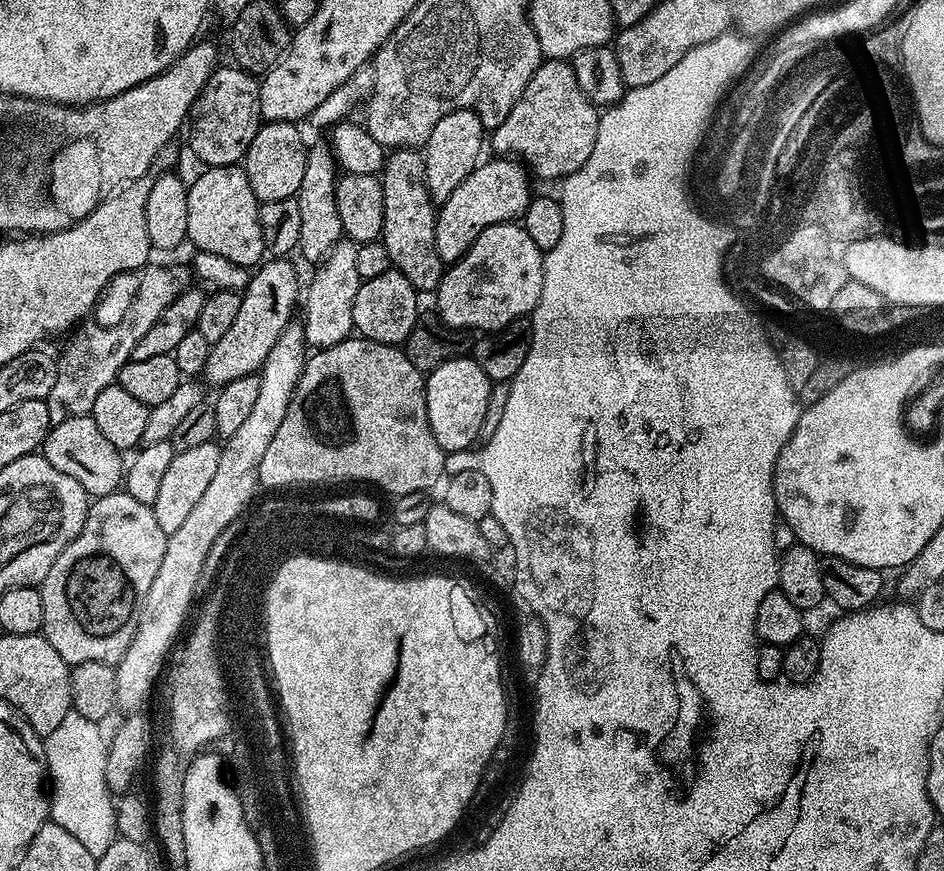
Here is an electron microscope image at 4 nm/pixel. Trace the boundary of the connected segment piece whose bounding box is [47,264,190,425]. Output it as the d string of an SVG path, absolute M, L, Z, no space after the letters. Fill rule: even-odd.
M172 264L169 268L152 267L145 267L139 273L141 276L136 284L136 297L133 298L128 313L117 324L103 328L100 324L85 323L67 337L68 345L58 352L56 361L58 378L47 399L52 425L66 422L66 418L89 415L94 406L94 398L98 398L106 386L116 383L116 375L120 373L121 366L132 359L138 338L142 338L142 334L146 334L146 330L158 322L162 310L166 310L166 306L170 306L178 294L190 287L190 272L185 265L184 268L180 264Z

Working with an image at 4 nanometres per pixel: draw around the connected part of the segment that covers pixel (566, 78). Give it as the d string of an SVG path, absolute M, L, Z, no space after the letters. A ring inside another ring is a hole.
M545 59L534 70L534 78L526 82L526 90L522 90L522 98L514 102L514 110L506 114L506 122L494 129L490 136L490 148L500 158L519 158L526 165L529 173L540 180L563 181L564 177L574 174L590 158L590 150L594 150L594 142L598 138L600 112L597 105L591 104L582 94L578 86L578 78L574 78L574 70L568 60Z

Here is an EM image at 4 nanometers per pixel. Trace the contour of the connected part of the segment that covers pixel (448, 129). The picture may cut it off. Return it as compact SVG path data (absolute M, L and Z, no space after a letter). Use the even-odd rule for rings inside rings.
M455 108L446 114L446 118L441 118L434 130L430 130L430 138L423 146L422 155L426 186L433 204L444 204L446 198L450 198L450 194L462 186L465 178L481 163L480 151L483 148L486 148L486 129L480 120L479 111L471 108Z

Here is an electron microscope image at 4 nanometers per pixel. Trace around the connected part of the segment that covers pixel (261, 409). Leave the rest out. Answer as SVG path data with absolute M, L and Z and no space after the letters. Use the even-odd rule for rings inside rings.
M290 323L286 330L282 330L282 334L278 334L278 342L274 342L270 354L266 354L266 362L260 367L258 398L254 401L246 423L223 441L218 470L214 473L210 487L202 493L202 498L194 510L190 510L182 526L178 526L178 530L168 536L166 554L162 554L162 566L158 566L158 574L154 574L154 582L150 582L150 590L139 605L134 638L124 657L115 665L116 707L121 713L132 714L140 710L147 702L156 679L161 679L166 661L173 651L172 643L188 616L196 583L204 572L204 563L216 539L243 514L244 507L251 502L252 495L258 489L258 466L262 462L262 454L266 454L270 438L274 438L282 418L286 418L286 406L290 406L294 386L302 374L309 352L310 345L304 339L303 323Z

